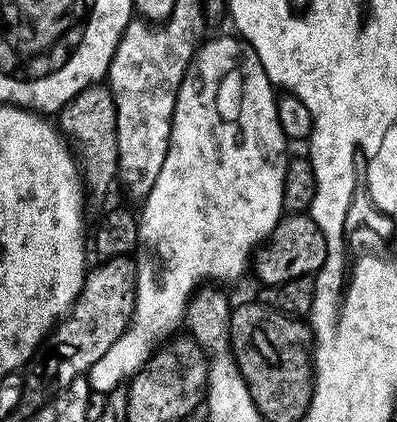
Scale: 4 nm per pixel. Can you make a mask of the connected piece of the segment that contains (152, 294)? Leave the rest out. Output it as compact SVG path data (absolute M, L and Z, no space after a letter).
M225 36L222 40L206 39L198 47L196 56L188 72L186 72L183 82L179 86L179 94L175 98L175 114L171 122L171 138L169 139L169 149L167 158L163 158L163 170L159 170L159 178L155 178L155 186L151 194L140 205L138 249L135 253L135 263L137 265L137 301L133 307L133 316L129 320L129 327L125 333L115 342L111 342L111 350L95 362L87 373L90 389L94 392L110 393L120 389L122 385L133 379L138 372L144 368L150 356L153 355L158 346L164 345L170 339L171 334L177 328L177 323L184 321L187 316L189 301L192 300L194 292L202 287L206 282L219 282L215 280L237 280L244 272L248 273L251 268L251 257L257 251L259 245L264 242L275 230L275 226L283 215L283 182L285 181L285 146L287 139L283 130L280 129L279 114L277 113L278 97L273 96L275 86L267 78L255 50L250 48L244 40Z

